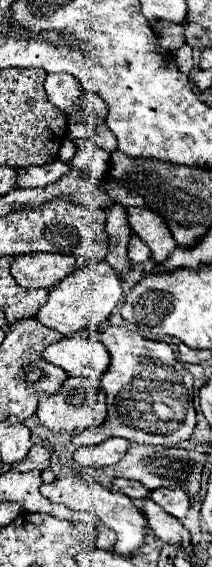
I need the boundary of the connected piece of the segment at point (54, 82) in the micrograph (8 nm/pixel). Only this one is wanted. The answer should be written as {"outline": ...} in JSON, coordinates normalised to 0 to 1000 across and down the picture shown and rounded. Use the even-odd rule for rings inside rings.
{"outline":[[[222,131],[212,141],[212,162],[241,176],[241,183],[259,183],[278,194],[297,194],[325,208],[335,219],[373,215],[363,208],[344,208],[344,194],[363,190],[363,176],[401,166],[382,148],[354,141],[354,134],[335,131]]]}

